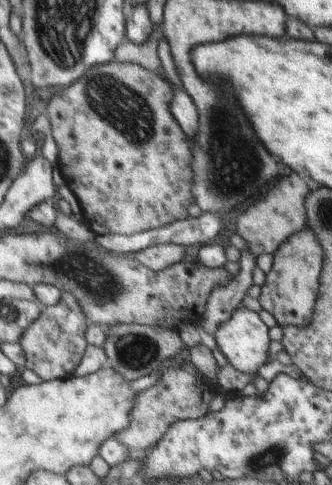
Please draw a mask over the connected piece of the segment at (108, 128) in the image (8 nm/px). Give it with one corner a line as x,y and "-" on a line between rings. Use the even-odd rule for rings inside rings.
119,60
96,65
73,85
57,92
47,110
52,137
58,147
57,167
77,199
83,223
96,234
132,236
152,229
169,227
198,212
191,197
191,137
183,133
178,118
171,113
175,97
173,85
163,76
142,65

